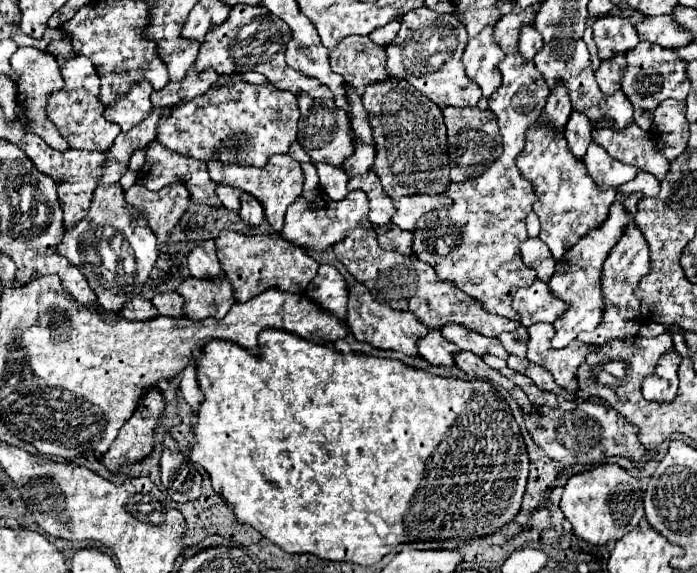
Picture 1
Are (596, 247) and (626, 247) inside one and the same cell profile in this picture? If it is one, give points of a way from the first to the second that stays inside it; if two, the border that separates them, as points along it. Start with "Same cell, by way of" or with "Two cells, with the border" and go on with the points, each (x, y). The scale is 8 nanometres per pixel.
Two cells, with the border (598, 327), (602, 322), (605, 307), (601, 280), (603, 264), (608, 258), (610, 251), (614, 248), (614, 245), (624, 234), (629, 222), (632, 221)

